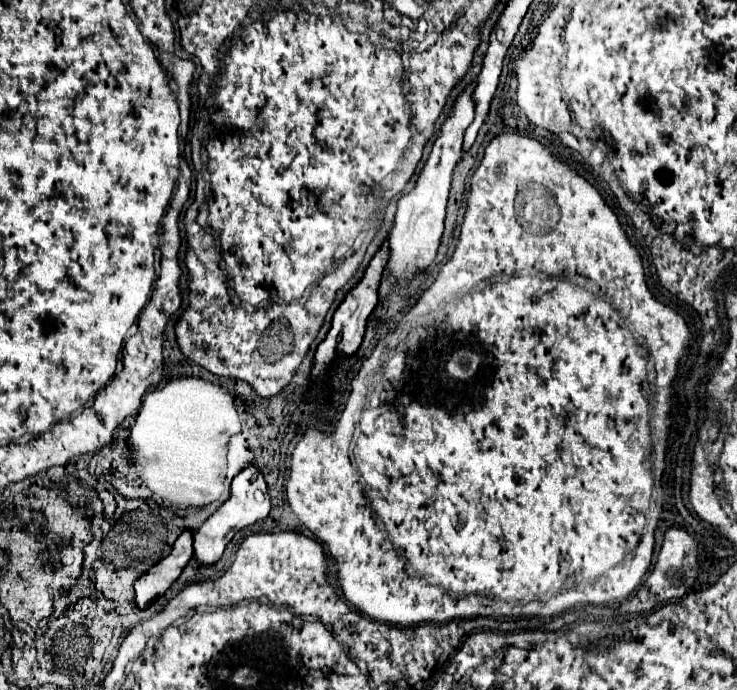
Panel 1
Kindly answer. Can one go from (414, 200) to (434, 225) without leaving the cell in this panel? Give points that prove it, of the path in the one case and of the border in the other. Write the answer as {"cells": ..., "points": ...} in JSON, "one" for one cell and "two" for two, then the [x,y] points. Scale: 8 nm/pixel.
{"cells":"one","points":[[429,215]]}

